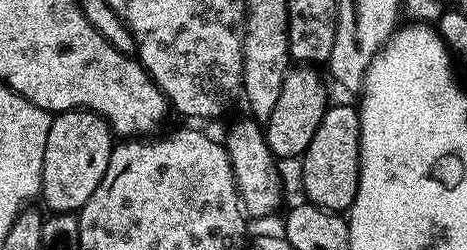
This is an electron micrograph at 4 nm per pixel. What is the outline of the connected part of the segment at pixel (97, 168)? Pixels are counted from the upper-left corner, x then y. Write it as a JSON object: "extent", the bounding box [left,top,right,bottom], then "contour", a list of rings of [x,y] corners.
{"extent":[40,109,112,213],"contour":[[[68,109],[59,113],[50,122],[48,143],[44,147],[42,168],[42,191],[40,201],[54,213],[74,213],[96,191],[104,171],[108,167],[112,148],[112,130],[99,113],[88,109]]]}

